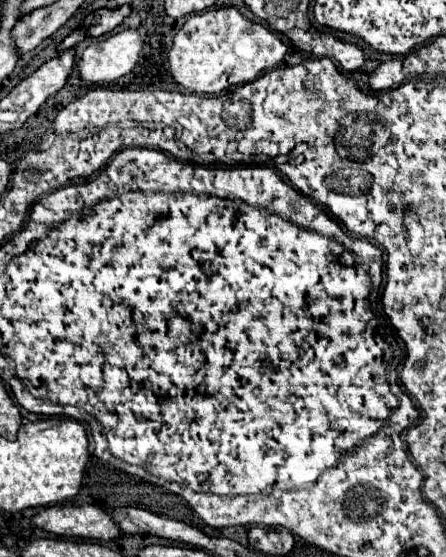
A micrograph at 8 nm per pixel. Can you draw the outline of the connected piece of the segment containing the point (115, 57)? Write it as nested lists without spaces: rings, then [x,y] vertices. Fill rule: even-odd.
[[[124,29],[114,35],[98,37],[84,49],[78,73],[90,83],[110,83],[128,75],[136,67],[142,47],[144,43],[136,29]]]

